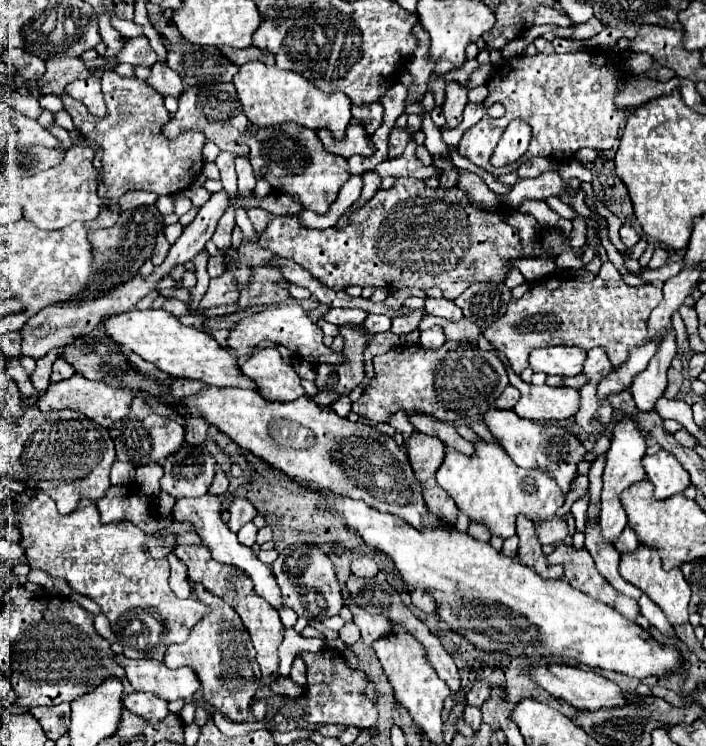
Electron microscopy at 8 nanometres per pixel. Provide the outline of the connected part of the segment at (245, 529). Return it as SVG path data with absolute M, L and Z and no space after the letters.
M246 524L238 530L238 540L244 544L244 546L254 546L256 544L256 526L254 524Z

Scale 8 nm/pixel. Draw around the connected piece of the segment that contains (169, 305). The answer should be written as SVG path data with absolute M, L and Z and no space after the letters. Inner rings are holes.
M168 300L162 308L168 310L170 314L174 314L174 316L186 316L186 314L190 314L186 302L182 302L182 300Z

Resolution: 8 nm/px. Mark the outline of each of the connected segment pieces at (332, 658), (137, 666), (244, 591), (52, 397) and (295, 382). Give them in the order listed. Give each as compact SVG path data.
M324 648L316 654L302 652L306 662L308 690L306 690L306 712L304 720L310 724L344 724L356 726L360 730L376 730L378 726L378 708L366 696L364 688L368 678L362 670L352 670L346 666L342 654L332 648Z
M122 654L114 660L126 670L126 678L136 692L152 692L172 702L178 698L188 700L200 688L200 680L188 666L172 670L156 660L130 660Z
M170 524L166 528L166 532L161 533L161 535L166 536L167 532L174 532L177 545L172 552L186 564L188 578L194 584L202 584L208 592L222 598L242 618L242 622L244 622L244 626L246 626L246 630L252 638L252 644L256 648L256 662L260 664L260 670L264 672L262 684L270 686L278 678L278 666L280 666L278 646L284 638L284 626L278 618L278 612L268 608L268 604L264 604L264 600L260 600L260 596L256 596L256 592L252 592L252 580L248 580L248 576L244 576L244 572L240 572L236 568L228 568L224 564L216 564L212 560L210 552L204 548L204 544L200 544L200 538L196 536L196 532L192 532L190 524Z
M74 374L72 378L62 380L58 384L50 384L50 388L44 394L40 394L40 398L36 402L36 406L40 410L64 410L64 408L68 408L68 410L82 412L84 416L92 418L94 422L98 422L104 428L110 428L116 420L124 418L130 412L130 404L132 404L132 394L128 390L110 388L108 384L86 380L80 374Z
M262 348L254 352L240 366L242 374L248 376L262 398L272 402L292 402L304 396L300 376L290 364L286 364L276 348Z

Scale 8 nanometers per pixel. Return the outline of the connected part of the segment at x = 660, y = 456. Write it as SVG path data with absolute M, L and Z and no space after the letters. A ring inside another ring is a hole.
M660 450L654 456L644 456L642 466L646 470L648 480L654 484L654 496L658 500L680 494L690 486L690 474L666 450Z

